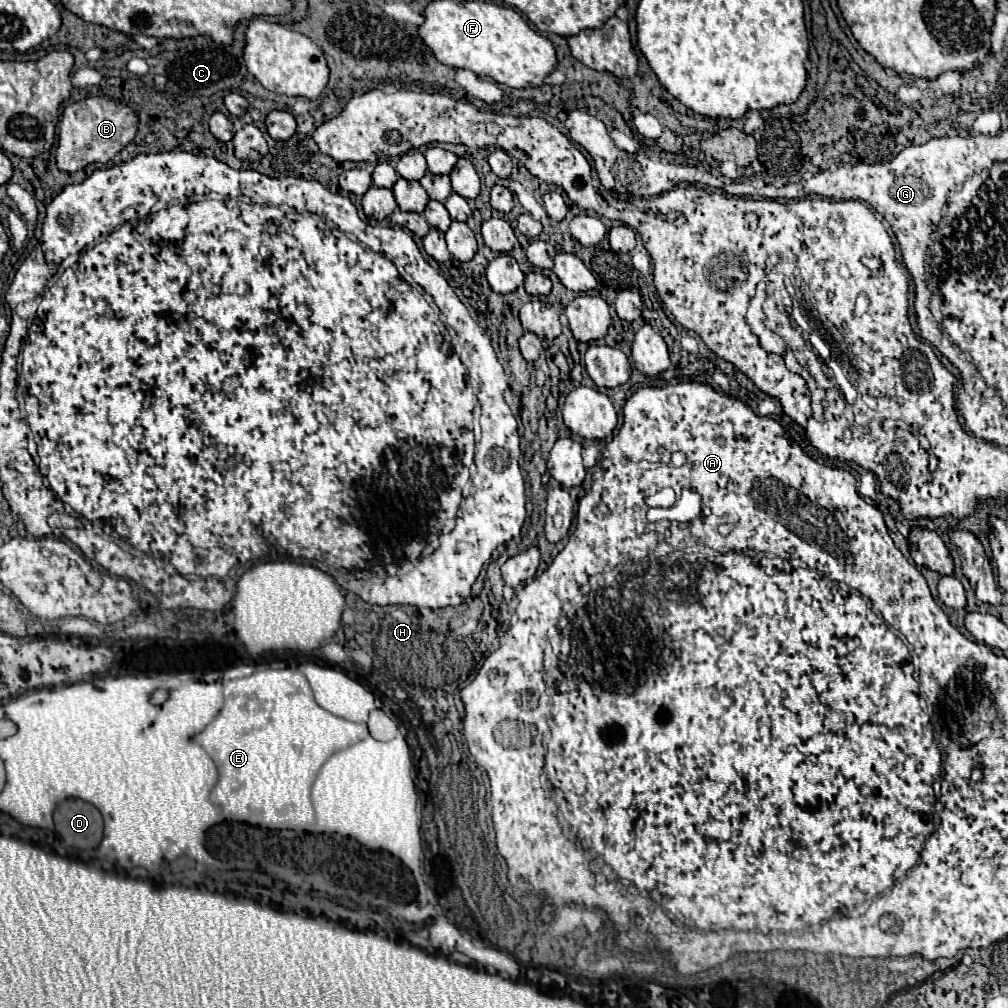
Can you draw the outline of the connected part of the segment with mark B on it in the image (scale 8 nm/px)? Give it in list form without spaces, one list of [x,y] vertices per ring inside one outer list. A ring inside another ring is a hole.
[[[87,97],[63,109],[59,121],[57,167],[61,171],[79,171],[89,163],[107,163],[115,153],[133,141],[137,133],[137,115],[127,107],[107,97]]]

